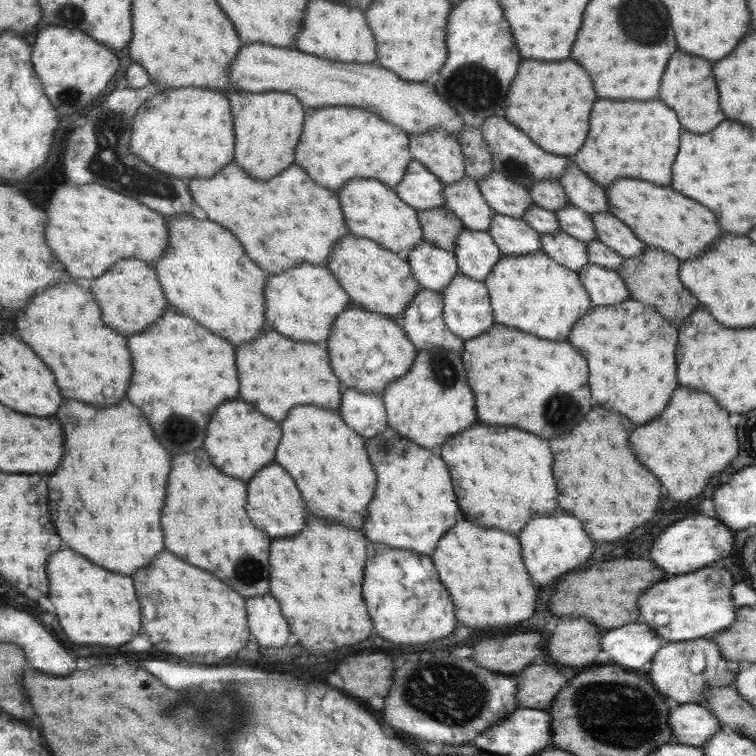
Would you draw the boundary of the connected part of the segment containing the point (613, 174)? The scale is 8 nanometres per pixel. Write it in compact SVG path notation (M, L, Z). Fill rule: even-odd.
M600 100L596 102L596 110L592 110L592 138L588 138L584 150L572 158L580 170L588 170L588 174L592 174L590 177L605 188L612 180L628 176L656 182L656 186L670 186L680 132L682 124L676 112L658 100Z

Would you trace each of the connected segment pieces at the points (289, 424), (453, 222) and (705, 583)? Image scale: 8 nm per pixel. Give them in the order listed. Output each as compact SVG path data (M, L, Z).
M296 406L296 410L282 420L282 426L284 442L280 442L276 462L300 482L308 510L344 526L362 528L368 502L373 500L376 490L376 474L364 450L364 438L344 424L338 410L318 406Z
M445 206L419 211L418 214L423 229L423 240L453 252L458 236L465 227L463 221Z
M704 567L696 570L696 574L672 576L670 580L658 582L639 598L638 605L642 616L640 621L648 624L669 642L692 641L698 638L710 638L714 632L728 628L734 622L734 604L730 590L734 586L734 578L728 570Z

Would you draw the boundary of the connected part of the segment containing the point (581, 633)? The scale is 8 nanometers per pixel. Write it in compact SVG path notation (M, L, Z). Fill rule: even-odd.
M588 618L566 620L548 638L545 659L564 666L584 666L595 664L594 658L602 651L600 632Z

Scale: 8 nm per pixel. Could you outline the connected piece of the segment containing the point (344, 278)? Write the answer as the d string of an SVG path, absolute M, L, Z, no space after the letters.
M350 232L334 246L334 252L330 254L327 264L351 297L354 306L388 315L394 320L399 321L410 305L411 298L422 290L418 279L414 277L410 262L402 254L388 250L372 239L357 237Z

